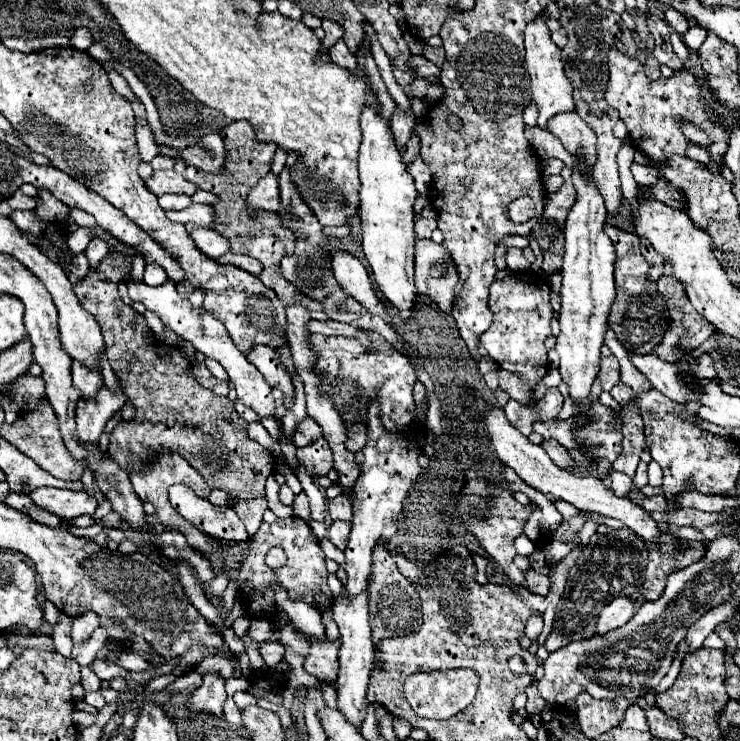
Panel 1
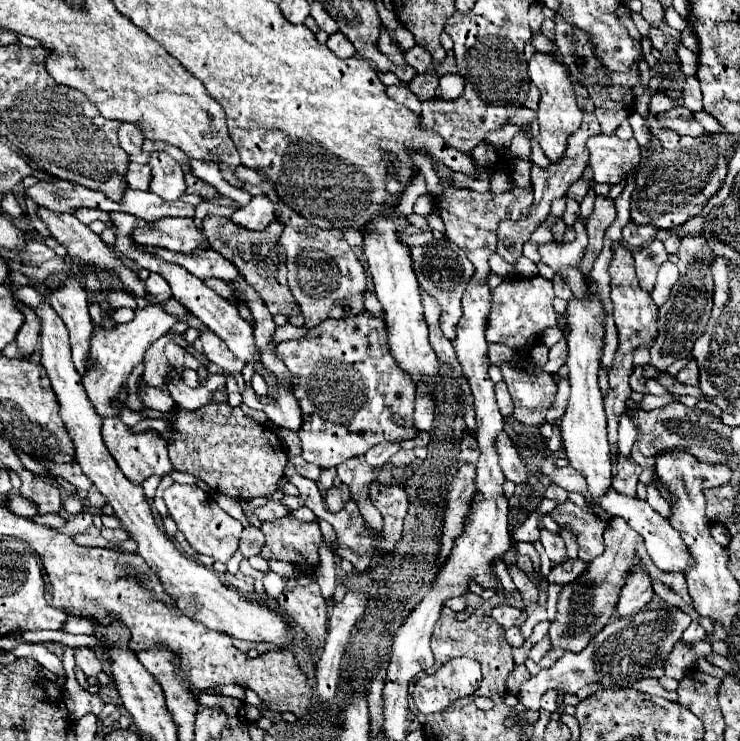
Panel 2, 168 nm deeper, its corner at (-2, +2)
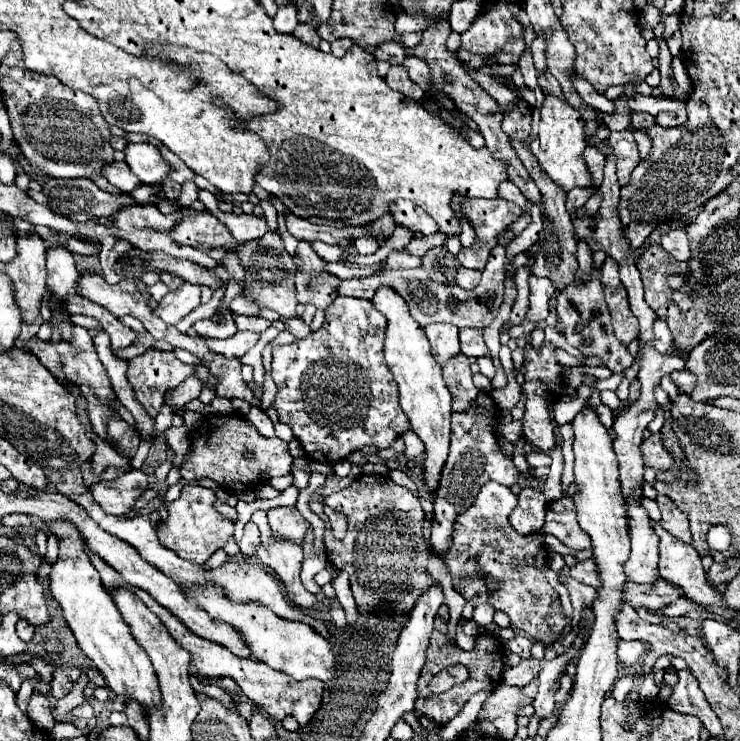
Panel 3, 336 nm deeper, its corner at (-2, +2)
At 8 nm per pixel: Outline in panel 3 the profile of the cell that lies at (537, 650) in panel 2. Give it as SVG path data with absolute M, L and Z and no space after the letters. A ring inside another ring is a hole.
M530 658L530 660L522 660L518 666L506 666L504 668L504 678L502 678L502 684L508 684L508 686L526 686L530 684L540 672L540 662L536 658Z

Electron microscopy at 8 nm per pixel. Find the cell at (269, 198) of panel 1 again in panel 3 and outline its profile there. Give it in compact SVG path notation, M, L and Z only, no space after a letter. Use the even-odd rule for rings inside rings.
M220 212L218 218L230 230L230 234L234 236L236 242L250 242L250 240L256 240L256 238L262 238L268 232L266 220L258 218L254 214L234 214L234 212L226 214L226 212Z

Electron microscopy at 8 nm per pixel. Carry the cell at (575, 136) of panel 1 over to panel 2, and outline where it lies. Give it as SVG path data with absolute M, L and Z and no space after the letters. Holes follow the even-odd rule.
M596 134L596 136L588 138L586 146L588 146L588 152L590 152L588 168L594 172L596 183L618 184L640 162L640 146L634 138L624 142L618 136Z

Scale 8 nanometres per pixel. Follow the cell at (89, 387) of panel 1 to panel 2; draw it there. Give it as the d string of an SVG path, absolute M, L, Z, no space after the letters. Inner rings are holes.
M66 280L58 290L46 296L52 308L64 320L70 344L72 344L72 362L80 376L86 374L86 362L90 356L90 340L92 340L92 320L88 314L88 292L82 282Z

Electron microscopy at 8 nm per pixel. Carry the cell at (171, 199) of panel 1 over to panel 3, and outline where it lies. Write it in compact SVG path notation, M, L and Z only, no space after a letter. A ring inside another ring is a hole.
M130 142L126 144L124 154L126 154L126 164L140 178L142 184L152 184L152 182L158 184L166 180L170 174L170 166L164 162L158 148L150 142L142 144Z

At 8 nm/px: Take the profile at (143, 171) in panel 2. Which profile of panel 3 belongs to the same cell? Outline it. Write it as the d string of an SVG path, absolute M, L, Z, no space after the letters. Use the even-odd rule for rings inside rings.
M112 162L104 168L104 174L102 174L110 184L114 184L116 188L120 190L134 190L140 186L140 180L136 178L136 174L132 174L132 170L128 170L126 162Z

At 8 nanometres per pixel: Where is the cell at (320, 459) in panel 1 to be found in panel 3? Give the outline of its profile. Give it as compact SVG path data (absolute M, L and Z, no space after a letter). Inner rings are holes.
M336 298L336 302L328 306L326 320L318 332L274 350L272 380L278 386L274 410L278 412L278 420L292 428L310 460L336 464L350 452L362 450L370 444L376 448L390 448L394 438L410 430L410 422L398 404L396 380L384 362L384 330L386 318L370 300Z

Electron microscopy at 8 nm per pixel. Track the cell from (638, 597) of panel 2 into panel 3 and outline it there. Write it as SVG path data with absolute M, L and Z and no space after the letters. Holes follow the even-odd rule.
M644 494L628 498L628 516L630 516L630 540L632 552L624 566L624 574L632 582L654 584L658 576L658 542L656 532L652 530L652 520L642 506Z

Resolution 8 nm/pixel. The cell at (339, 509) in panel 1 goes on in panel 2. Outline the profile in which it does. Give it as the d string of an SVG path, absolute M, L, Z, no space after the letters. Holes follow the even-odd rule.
M334 486L334 488L330 488L328 492L326 492L326 508L330 510L330 512L340 512L342 508L344 508L344 504L350 500L350 490L348 490L348 486Z

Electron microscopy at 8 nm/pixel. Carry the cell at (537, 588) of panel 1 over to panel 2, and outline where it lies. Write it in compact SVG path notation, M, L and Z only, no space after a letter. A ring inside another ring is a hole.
M568 560L564 564L556 564L550 574L548 574L548 582L558 582L558 584L568 584L570 580L578 578L584 572L586 562L584 560Z

